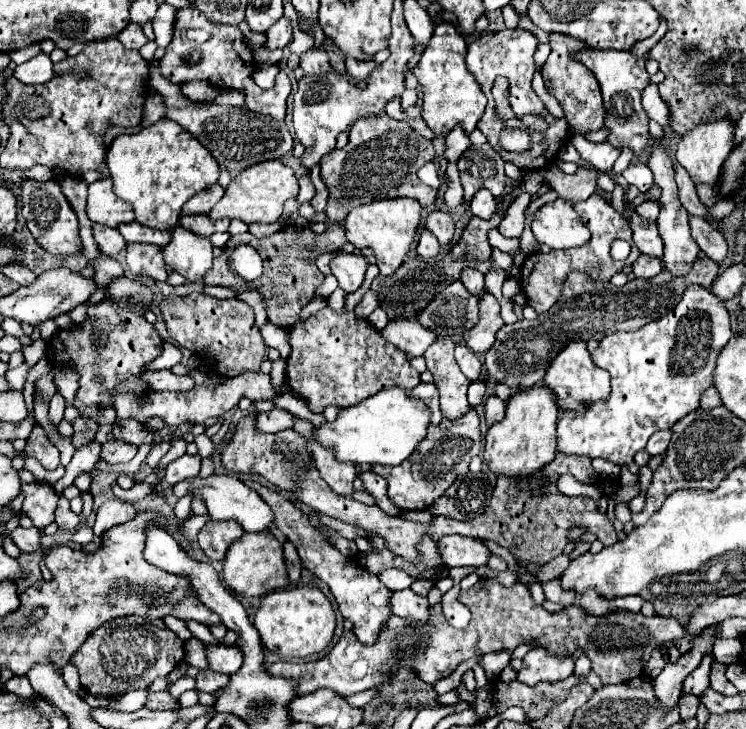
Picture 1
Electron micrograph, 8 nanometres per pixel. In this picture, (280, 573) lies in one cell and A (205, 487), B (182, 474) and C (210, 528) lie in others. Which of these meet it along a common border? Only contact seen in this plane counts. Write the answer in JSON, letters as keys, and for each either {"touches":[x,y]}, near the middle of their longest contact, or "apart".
{"A":{"touches":[258,531]},"B":"apart","C":{"touches":[231,545]}}

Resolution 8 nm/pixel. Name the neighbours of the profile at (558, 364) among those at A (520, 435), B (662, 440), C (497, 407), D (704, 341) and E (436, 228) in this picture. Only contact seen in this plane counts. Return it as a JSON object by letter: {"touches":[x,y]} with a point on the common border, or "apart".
{"A":{"touches":[551,394]},"B":"apart","C":"apart","D":{"touches":[600,398]},"E":"apart"}

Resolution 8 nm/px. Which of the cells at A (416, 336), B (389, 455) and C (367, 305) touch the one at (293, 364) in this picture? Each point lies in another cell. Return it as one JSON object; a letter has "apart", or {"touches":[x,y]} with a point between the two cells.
{"A":{"touches":[394,344]},"B":{"touches":[374,394]},"C":{"touches":[357,319]}}

